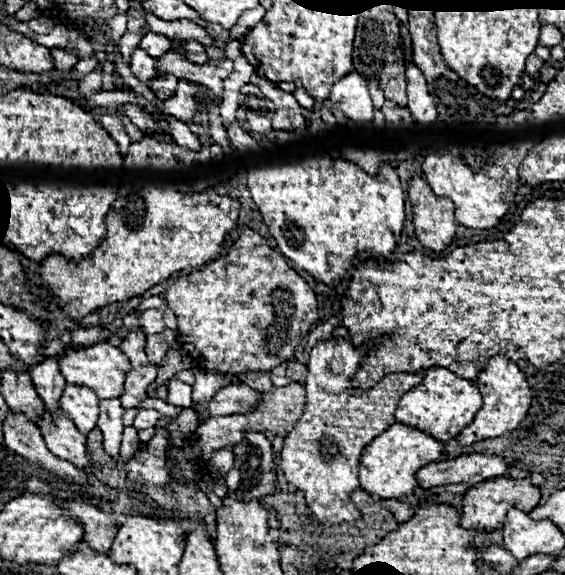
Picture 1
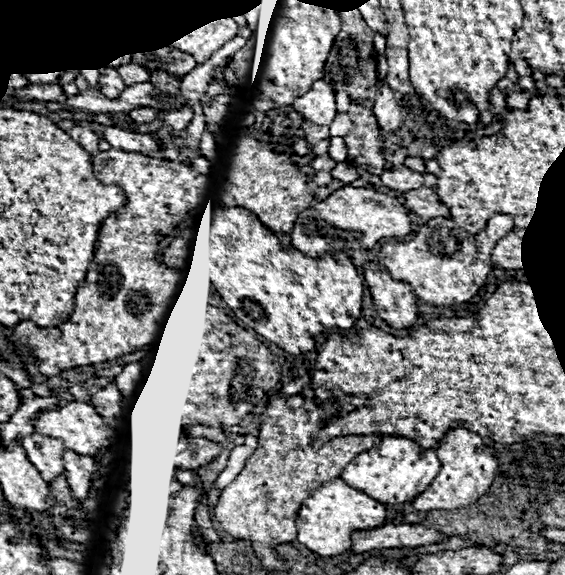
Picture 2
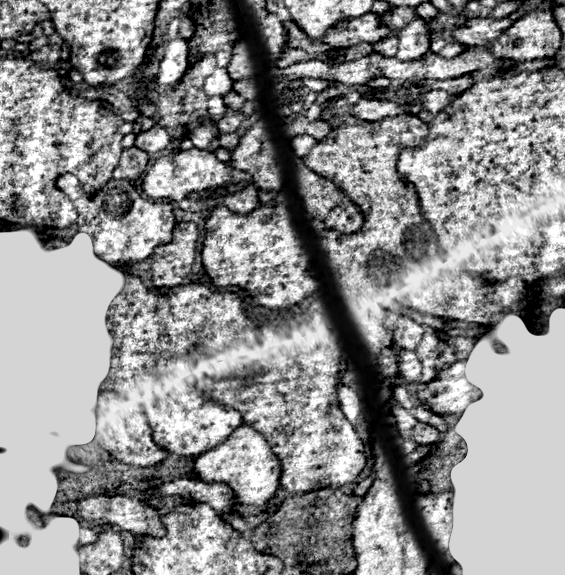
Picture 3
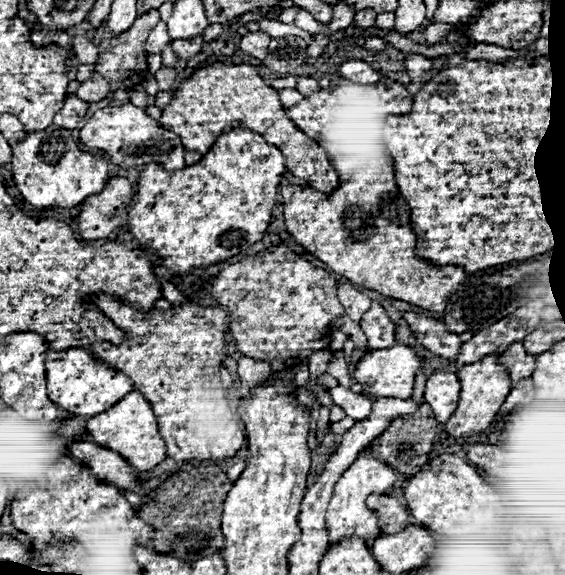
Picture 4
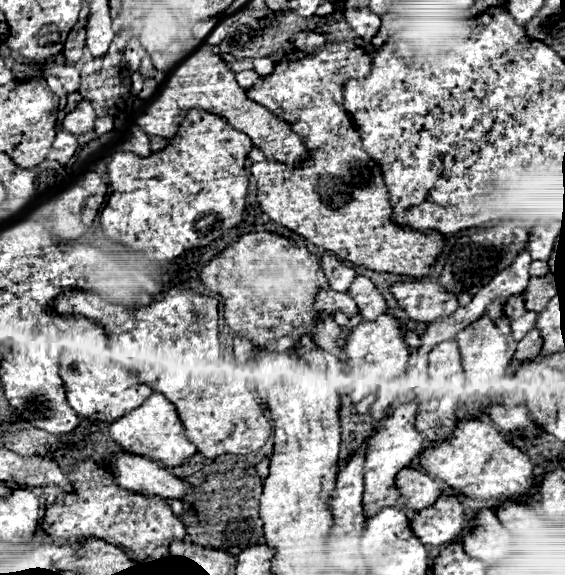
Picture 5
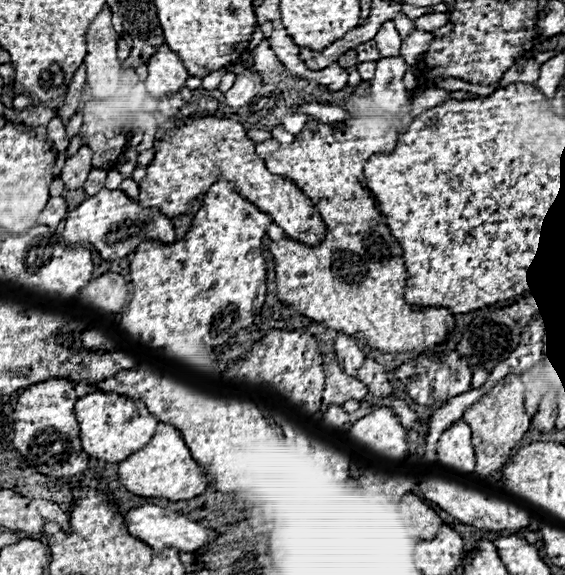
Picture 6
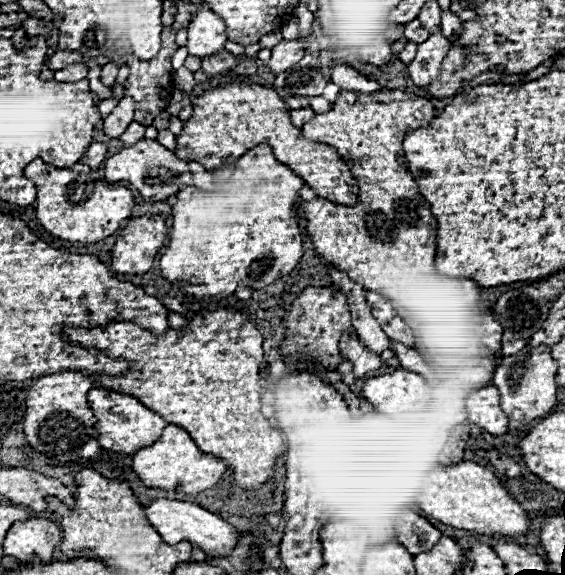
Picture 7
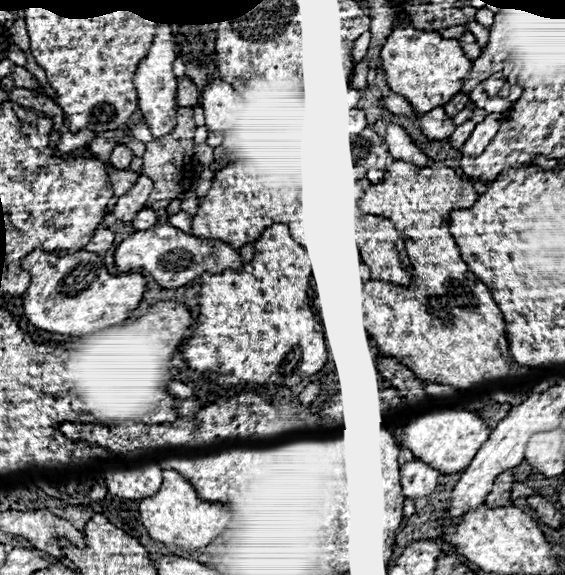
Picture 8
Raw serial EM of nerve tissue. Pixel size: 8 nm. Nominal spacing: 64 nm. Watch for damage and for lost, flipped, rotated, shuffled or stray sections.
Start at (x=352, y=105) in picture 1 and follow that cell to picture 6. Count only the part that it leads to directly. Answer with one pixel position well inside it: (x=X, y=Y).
(x=166, y=72)

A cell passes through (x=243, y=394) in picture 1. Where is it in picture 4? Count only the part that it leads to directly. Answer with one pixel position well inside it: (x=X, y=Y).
(x=252, y=372)

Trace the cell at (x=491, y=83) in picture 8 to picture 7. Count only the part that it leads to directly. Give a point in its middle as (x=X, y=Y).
(x=430, y=16)

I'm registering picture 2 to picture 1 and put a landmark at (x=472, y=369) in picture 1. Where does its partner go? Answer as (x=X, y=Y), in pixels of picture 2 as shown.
(x=430, y=441)

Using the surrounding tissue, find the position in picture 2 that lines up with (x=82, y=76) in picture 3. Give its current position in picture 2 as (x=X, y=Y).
(x=477, y=115)

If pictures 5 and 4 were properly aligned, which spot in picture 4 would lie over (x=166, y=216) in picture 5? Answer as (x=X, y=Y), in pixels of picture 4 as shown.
(x=192, y=227)

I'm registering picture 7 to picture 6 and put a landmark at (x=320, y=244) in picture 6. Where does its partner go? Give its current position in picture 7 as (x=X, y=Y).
(x=357, y=209)

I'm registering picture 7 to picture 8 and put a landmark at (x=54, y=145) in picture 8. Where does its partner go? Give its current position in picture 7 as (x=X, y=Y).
(x=48, y=66)

